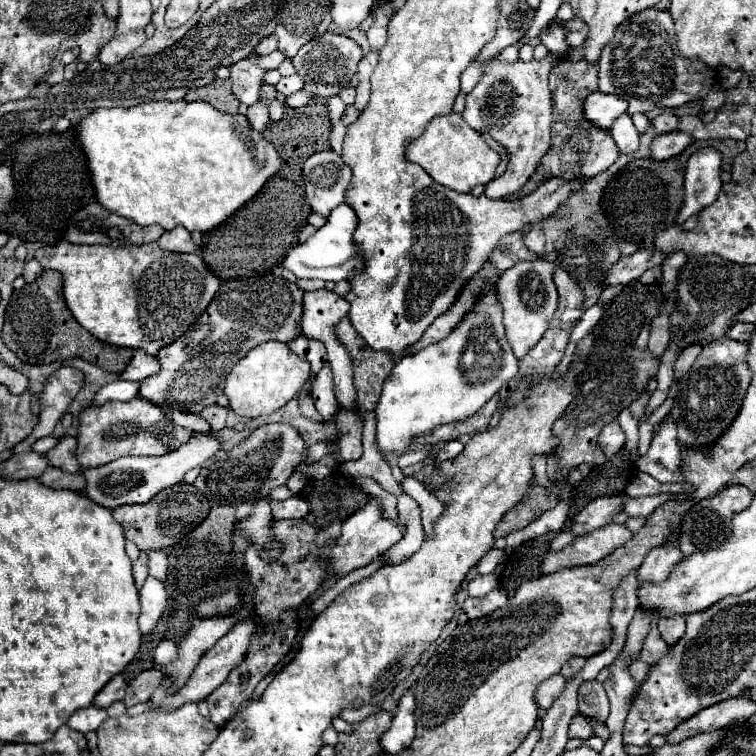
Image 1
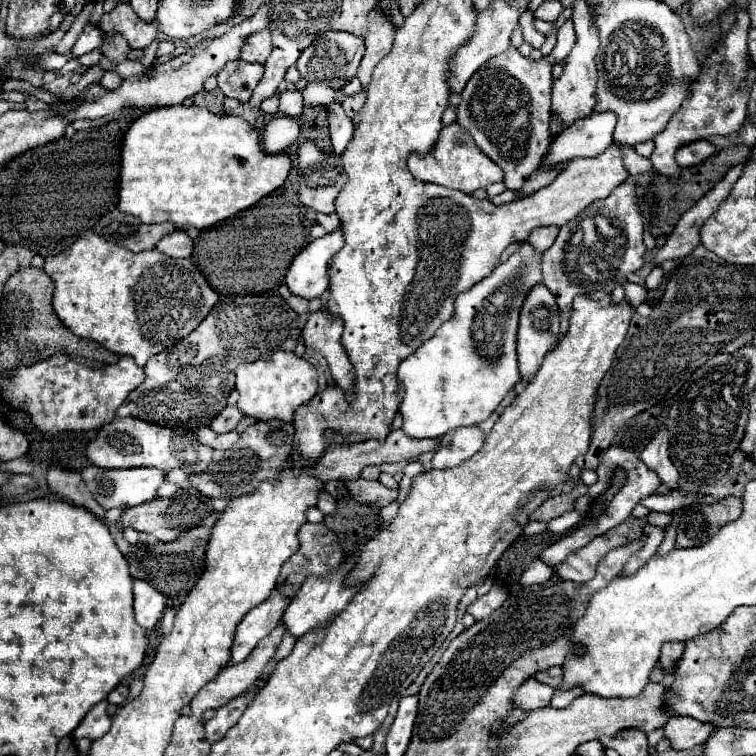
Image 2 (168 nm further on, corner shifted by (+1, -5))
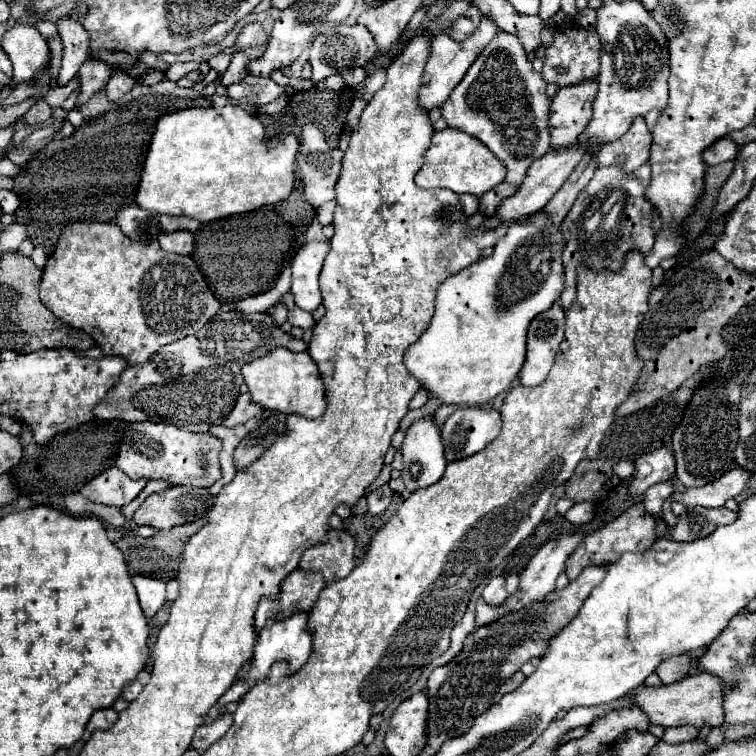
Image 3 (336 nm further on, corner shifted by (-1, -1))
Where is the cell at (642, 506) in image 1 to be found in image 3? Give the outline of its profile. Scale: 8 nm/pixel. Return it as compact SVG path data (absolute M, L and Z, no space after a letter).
M734 467L726 471L720 479L696 487L696 489L686 489L686 493L674 493L676 501L682 501L686 505L700 505L700 507L722 507L728 499L738 497L750 483L752 473Z

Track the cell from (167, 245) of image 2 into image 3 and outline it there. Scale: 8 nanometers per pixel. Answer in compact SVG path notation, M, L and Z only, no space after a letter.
M172 231L160 235L160 247L166 253L180 253L180 255L190 255L194 249L194 235L190 231Z

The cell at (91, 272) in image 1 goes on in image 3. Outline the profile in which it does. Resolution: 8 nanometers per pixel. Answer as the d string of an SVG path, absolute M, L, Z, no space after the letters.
M68 223L68 227L64 227L64 231L60 233L60 239L56 243L56 249L54 253L48 257L48 263L44 267L44 281L40 281L40 299L42 303L58 317L62 319L64 323L68 323L70 327L74 329L80 329L80 331L86 331L94 341L96 345L102 349L104 355L116 355L116 357L122 357L128 361L128 365L142 365L150 359L152 353L156 353L160 347L168 345L168 343L174 343L182 337L188 337L188 335L194 335L198 329L202 329L220 309L220 303L218 299L212 295L212 291L208 289L200 269L196 267L196 263L192 261L192 257L188 255L172 255L172 253L164 253L158 245L158 241L152 241L148 245L144 243L138 243L138 241L132 241L128 239L120 227L116 223Z

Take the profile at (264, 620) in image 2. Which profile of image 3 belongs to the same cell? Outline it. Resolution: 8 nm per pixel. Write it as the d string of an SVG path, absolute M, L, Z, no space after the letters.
M292 571L282 581L280 597L276 601L260 601L256 611L256 631L260 631L268 619L286 619L286 615L292 615L292 611L310 611L324 585L326 583L320 571Z

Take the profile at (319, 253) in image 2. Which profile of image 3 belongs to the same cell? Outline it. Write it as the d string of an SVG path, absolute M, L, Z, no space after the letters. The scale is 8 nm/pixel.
M328 241L306 243L292 261L292 295L300 309L314 311L322 303L318 289L318 275L326 253L330 251Z

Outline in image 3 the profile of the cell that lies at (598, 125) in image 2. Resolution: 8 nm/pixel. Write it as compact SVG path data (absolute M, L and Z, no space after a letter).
M572 145L570 149L562 149L562 151L554 149L554 151L546 153L542 159L536 159L536 163L532 163L532 167L528 169L528 175L526 175L524 183L518 187L518 191L512 197L504 199L504 203L500 203L496 207L494 215L484 221L484 227L492 229L492 227L498 227L504 221L516 221L516 219L520 219L524 215L538 213L548 203L548 199L552 199L552 195L556 195L556 191L562 187L562 183L570 177L572 169L576 167L576 163L580 163L580 159L584 155L584 149L586 147Z

